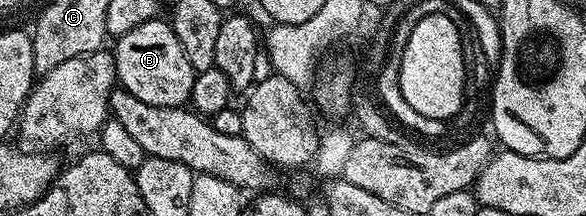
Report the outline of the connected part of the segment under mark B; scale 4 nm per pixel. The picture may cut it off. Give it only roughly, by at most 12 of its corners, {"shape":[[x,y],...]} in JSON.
{"shape":[[168,19],[116,37],[117,84],[190,103],[195,73]]}

